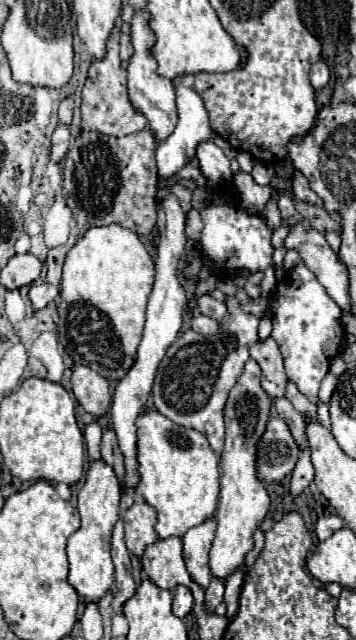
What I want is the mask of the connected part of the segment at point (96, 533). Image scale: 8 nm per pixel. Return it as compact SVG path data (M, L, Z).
M104 459L90 461L86 473L86 483L78 493L78 513L82 525L76 533L68 537L66 553L70 561L68 583L78 591L84 601L100 601L104 593L114 585L114 565L110 557L110 535L112 527L120 519L120 481L114 473L114 467Z

